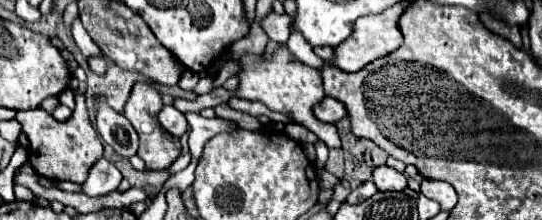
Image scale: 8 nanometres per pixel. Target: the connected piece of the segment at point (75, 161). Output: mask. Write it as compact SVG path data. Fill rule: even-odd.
M76 93L76 109L70 115L68 121L56 121L54 117L48 117L44 109L32 109L32 111L18 111L16 121L20 121L24 133L28 135L28 161L34 167L34 171L46 179L54 181L72 181L72 183L84 183L88 169L102 157L104 147L102 141L92 127L86 105L84 105L84 95Z

